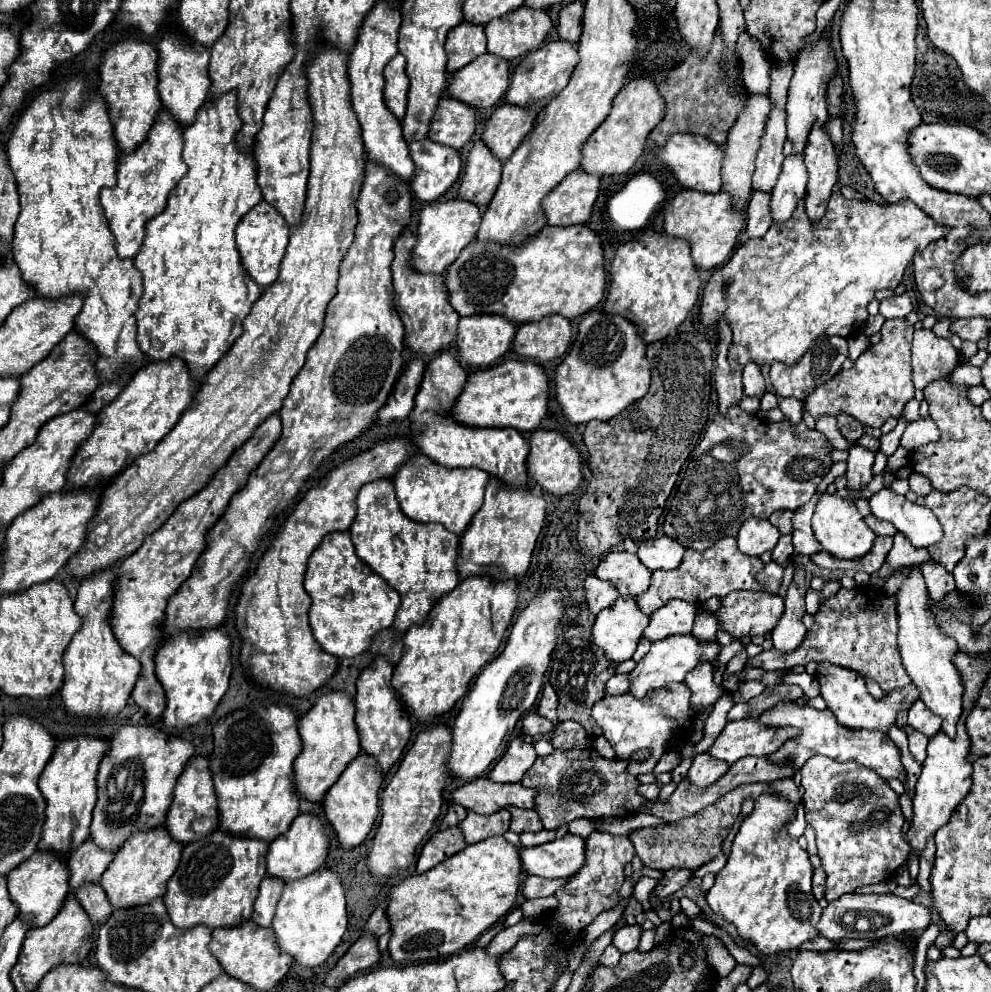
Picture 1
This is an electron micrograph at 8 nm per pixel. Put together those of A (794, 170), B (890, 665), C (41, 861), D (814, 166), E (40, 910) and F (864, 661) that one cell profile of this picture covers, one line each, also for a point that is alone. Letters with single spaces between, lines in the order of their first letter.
A
B F
C E
D

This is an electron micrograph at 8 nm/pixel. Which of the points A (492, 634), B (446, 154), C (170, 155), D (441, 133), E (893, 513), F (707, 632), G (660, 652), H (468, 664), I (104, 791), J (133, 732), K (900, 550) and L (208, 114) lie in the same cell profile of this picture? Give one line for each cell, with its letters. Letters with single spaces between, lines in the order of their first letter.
A H
B
C
D
E
F
G
I J
K
L

